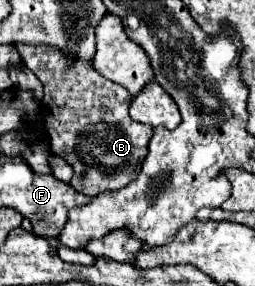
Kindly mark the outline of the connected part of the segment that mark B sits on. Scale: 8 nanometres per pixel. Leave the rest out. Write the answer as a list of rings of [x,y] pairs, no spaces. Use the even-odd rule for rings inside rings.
[[[21,43],[16,44],[16,48],[22,63],[38,79],[46,79],[42,81],[44,99],[40,113],[54,153],[74,169],[70,185],[86,195],[98,195],[102,191],[118,191],[134,181],[148,155],[152,127],[128,115],[132,95],[124,87],[102,79],[94,67],[82,67],[82,63],[70,67],[66,55],[57,48],[50,51],[46,46]]]

